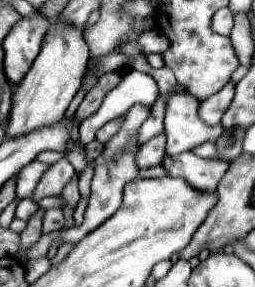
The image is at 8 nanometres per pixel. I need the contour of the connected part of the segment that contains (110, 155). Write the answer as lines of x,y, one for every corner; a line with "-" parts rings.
134,105
124,117
122,117
122,127
120,131
104,145
102,155
94,161
94,179
92,179
92,193
90,193
90,203
88,209
84,213
84,221
80,225
78,231
55,231
48,235
42,235
39,241
32,246
25,254
23,263
27,264
30,260
39,259
47,255
53,241
62,239
62,241
70,241
70,243
78,243
86,233
94,231
96,227
100,227
108,217
112,217
118,207
122,205
122,189
128,181
132,181
138,175
138,165
136,165
136,155
140,145
136,143
136,131
140,129
140,125
150,117
150,107
146,105

